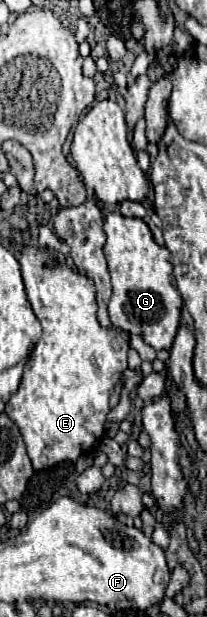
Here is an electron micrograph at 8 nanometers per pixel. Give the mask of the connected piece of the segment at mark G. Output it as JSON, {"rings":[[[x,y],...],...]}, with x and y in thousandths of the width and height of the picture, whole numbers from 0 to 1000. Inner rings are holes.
{"rings":[[[527,345],[507,352],[507,413],[536,442],[546,478],[527,514],[546,530],[671,543],[739,566],[826,566],[874,517],[874,475],[855,468],[826,429],[826,410],[739,391],[729,371],[691,355]]]}

